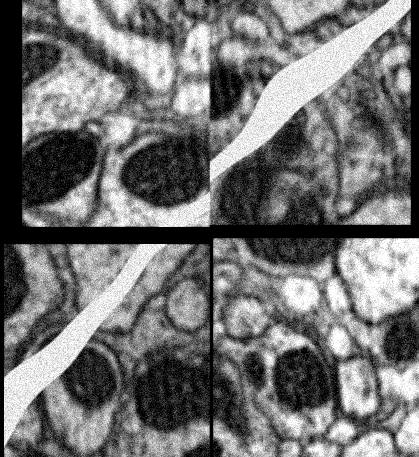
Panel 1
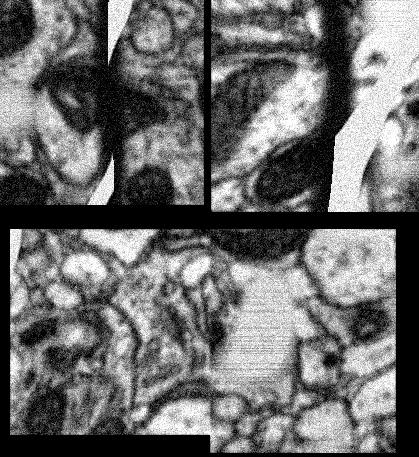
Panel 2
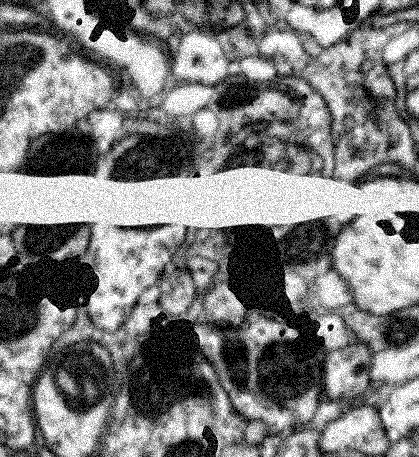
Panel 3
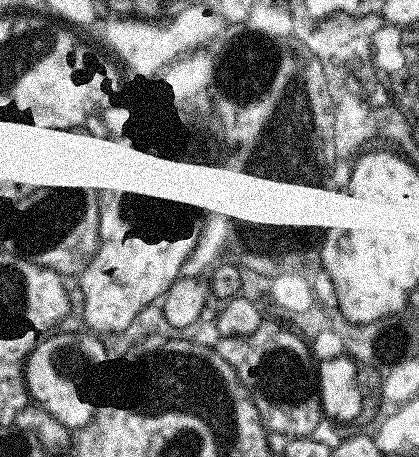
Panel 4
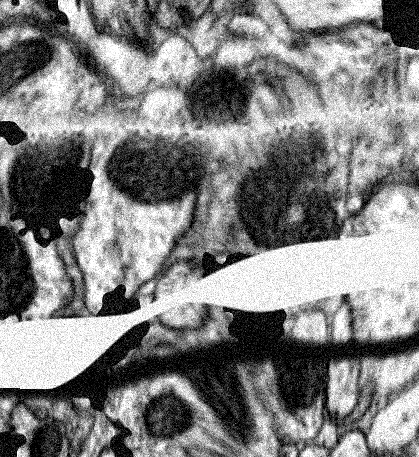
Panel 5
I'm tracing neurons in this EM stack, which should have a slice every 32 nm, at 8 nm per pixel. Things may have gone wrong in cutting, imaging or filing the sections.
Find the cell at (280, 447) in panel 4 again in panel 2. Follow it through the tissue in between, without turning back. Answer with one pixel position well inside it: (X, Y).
(246, 427)

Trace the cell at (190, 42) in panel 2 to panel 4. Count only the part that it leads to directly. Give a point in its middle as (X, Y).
(240, 317)

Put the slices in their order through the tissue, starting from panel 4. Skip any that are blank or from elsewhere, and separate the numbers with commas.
4, 5, 1, 3, 2

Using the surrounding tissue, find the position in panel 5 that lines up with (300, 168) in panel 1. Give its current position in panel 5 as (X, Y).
(315, 174)

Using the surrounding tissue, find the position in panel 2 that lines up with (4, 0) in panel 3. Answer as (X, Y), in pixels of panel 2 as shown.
(255, 16)

